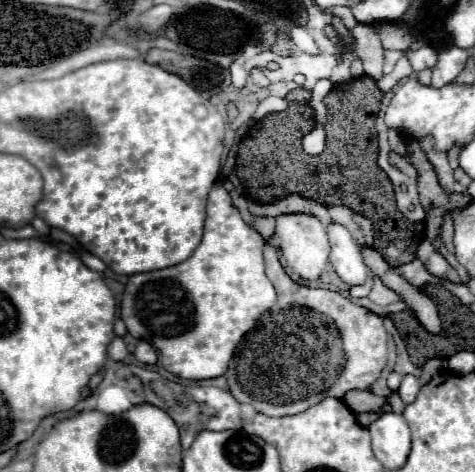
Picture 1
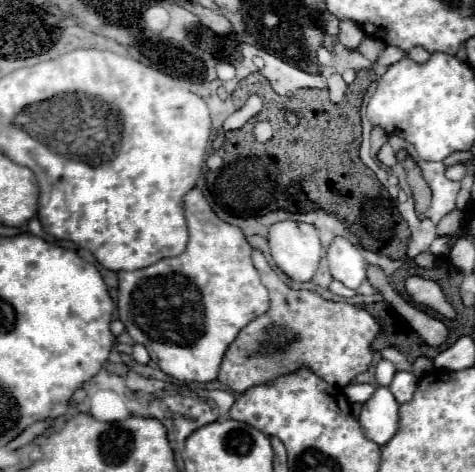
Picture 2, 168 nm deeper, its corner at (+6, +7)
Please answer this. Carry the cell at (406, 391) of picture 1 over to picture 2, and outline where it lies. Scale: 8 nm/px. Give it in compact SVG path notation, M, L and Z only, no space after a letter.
M397 372L393 382L389 384L389 390L393 392L393 396L399 404L409 402L413 398L415 388L417 388L417 378L411 372Z

